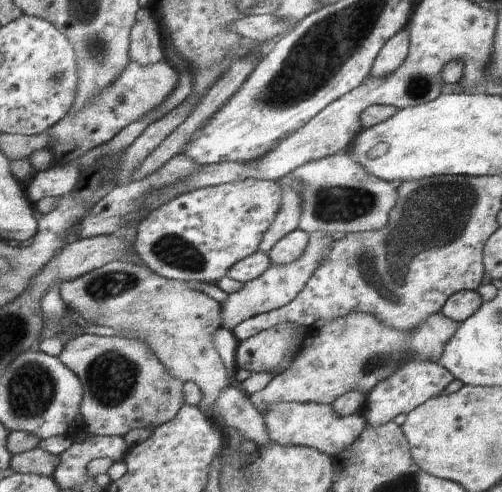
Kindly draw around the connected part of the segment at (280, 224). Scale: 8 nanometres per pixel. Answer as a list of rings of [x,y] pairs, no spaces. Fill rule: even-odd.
[[[286,176],[278,180],[278,183],[280,183],[280,191],[282,191],[280,211],[276,213],[276,219],[264,233],[259,246],[259,251],[266,254],[282,237],[297,230],[298,219],[300,219],[300,203],[302,203],[300,201],[300,183],[296,183],[296,179]]]

